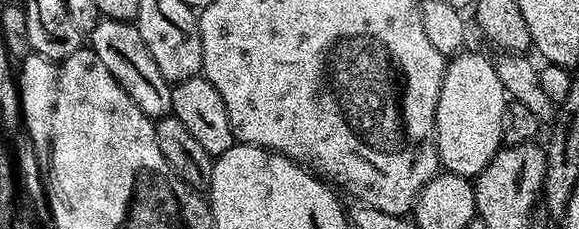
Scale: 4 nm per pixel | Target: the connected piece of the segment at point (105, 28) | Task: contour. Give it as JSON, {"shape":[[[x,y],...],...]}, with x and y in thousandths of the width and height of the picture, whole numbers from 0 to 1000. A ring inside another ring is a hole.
{"shape":[[[174,74],[159,135],[155,135],[157,218],[166,231],[169,262],[183,279],[190,332],[211,367],[218,419],[245,472],[245,489],[259,520],[287,515],[297,493],[297,376],[273,314],[273,279],[266,279],[266,245],[259,245],[259,210],[252,210],[252,175],[238,140],[238,122],[226,96],[212,96],[202,79]]]}

